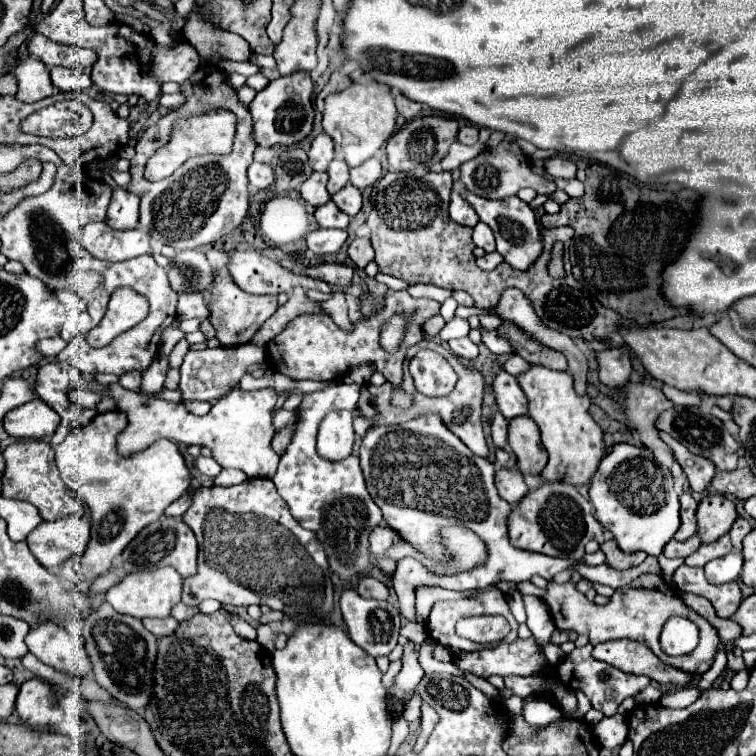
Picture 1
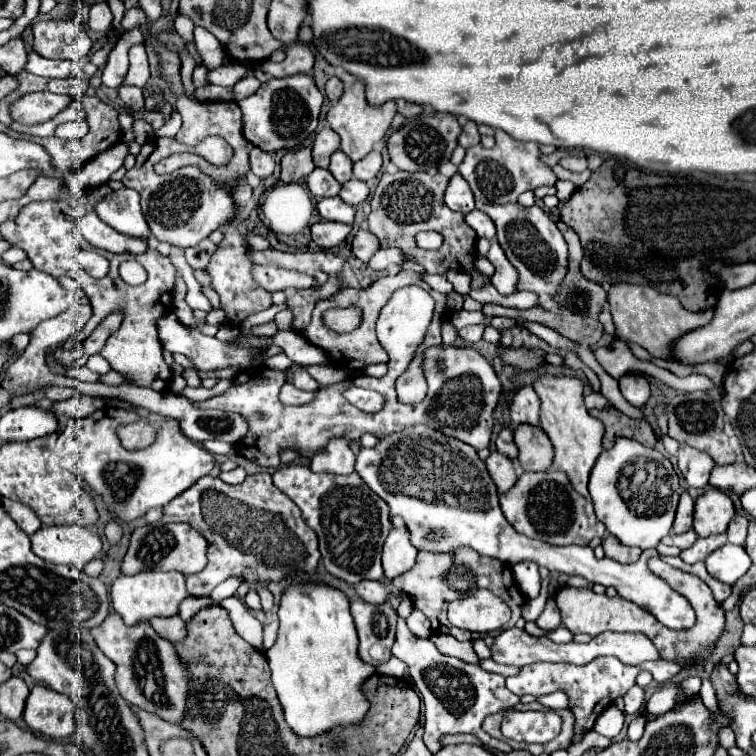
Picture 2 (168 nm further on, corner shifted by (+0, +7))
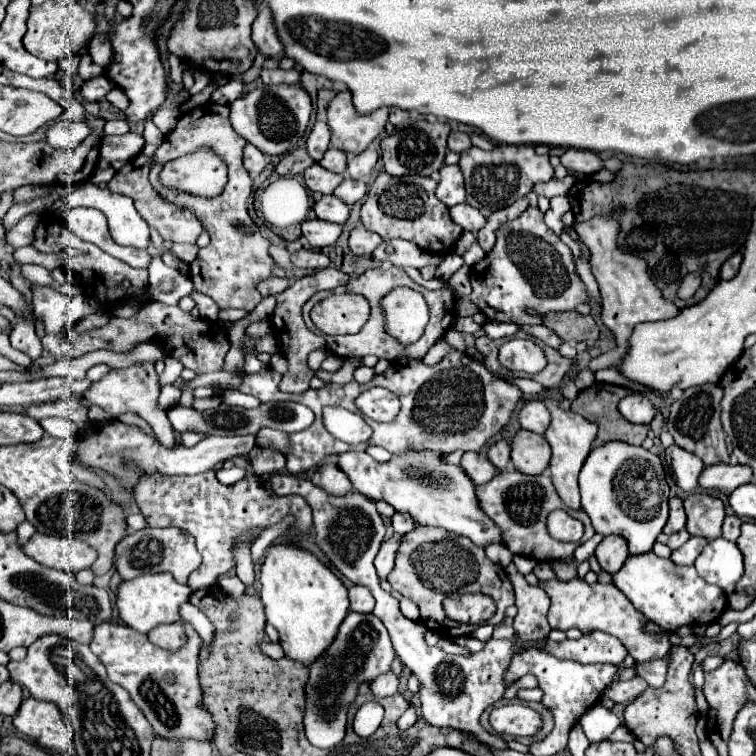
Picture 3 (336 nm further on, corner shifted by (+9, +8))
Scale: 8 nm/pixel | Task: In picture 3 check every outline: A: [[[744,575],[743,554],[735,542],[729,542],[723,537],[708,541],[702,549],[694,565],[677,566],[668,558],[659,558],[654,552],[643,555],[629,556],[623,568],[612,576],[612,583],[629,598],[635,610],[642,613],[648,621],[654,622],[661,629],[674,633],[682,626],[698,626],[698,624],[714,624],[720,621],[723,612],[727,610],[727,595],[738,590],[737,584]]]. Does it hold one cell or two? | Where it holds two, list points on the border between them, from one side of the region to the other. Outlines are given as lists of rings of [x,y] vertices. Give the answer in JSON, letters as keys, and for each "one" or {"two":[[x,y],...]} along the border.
{"A":{"two":[[694,565],[696,572],[701,577],[709,583],[718,586],[726,595]]}}

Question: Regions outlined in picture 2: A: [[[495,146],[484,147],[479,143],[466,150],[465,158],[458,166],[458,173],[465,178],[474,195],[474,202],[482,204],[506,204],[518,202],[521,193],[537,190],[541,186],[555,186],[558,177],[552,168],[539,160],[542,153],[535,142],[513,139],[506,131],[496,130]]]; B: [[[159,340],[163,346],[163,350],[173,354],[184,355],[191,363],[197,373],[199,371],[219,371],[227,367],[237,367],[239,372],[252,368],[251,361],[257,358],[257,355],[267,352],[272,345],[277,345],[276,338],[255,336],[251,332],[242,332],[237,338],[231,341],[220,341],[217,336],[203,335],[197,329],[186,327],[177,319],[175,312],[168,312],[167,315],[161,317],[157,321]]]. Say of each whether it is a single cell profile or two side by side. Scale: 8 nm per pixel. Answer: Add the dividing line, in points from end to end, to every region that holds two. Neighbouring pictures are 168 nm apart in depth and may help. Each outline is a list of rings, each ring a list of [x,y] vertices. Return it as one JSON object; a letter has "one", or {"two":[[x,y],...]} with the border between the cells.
{"A":"one","B":"one"}

